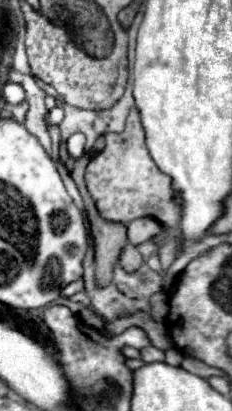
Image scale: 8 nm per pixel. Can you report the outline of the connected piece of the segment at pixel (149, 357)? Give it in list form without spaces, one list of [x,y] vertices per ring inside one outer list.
[[[147,346],[147,348],[141,350],[141,358],[145,362],[163,362],[165,360],[165,354],[163,354],[163,350],[159,350],[155,346]]]

